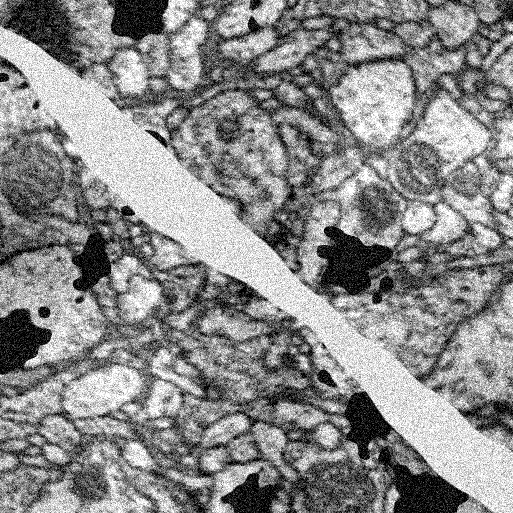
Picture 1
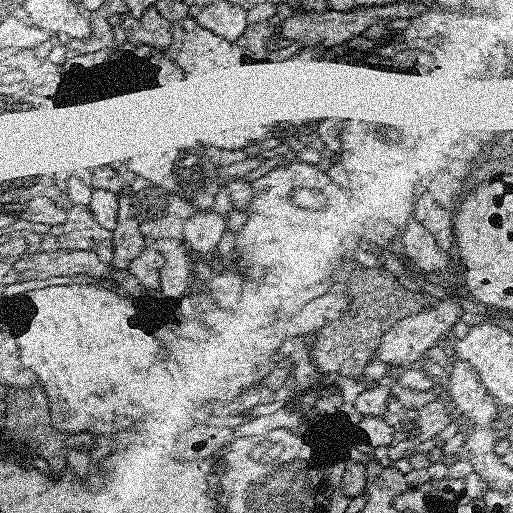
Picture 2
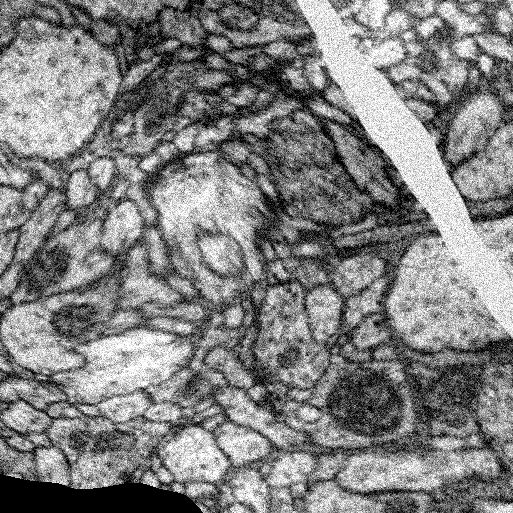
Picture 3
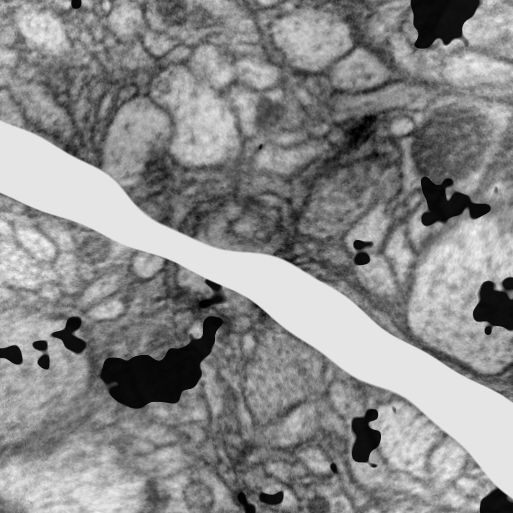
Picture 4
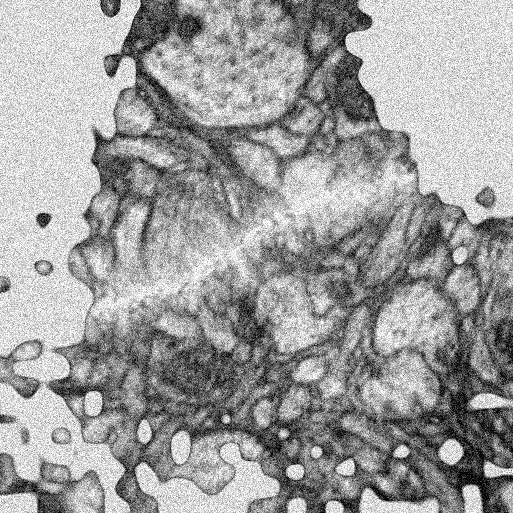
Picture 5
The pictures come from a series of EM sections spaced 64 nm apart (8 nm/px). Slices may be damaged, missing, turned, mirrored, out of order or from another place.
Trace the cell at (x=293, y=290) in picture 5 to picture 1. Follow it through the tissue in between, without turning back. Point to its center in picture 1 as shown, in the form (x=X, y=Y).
(x=370, y=225)

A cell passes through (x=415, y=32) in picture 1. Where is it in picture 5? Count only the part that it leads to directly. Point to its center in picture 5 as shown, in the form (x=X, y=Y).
(x=481, y=363)

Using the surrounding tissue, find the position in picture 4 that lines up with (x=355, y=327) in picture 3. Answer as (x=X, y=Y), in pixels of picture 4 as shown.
(x=407, y=231)

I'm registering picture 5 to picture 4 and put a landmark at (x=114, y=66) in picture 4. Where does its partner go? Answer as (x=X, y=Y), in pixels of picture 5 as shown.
(x=474, y=420)

